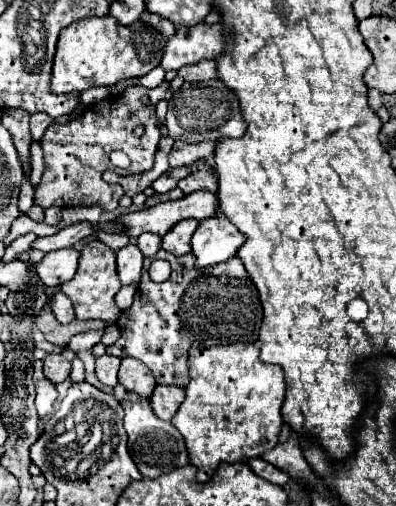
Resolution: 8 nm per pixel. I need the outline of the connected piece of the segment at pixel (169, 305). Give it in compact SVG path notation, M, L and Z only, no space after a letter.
M157 251L153 259L167 259L171 263L171 277L163 283L155 283L149 277L151 261L145 259L143 277L135 293L135 301L129 309L121 311L117 327L121 337L115 345L107 347L109 355L135 357L143 361L157 383L185 387L189 383L187 357L193 345L213 347L229 343L255 343L263 319L259 293L249 279L243 263L233 257L225 263L217 263L209 269L185 271L185 255L177 257L167 251Z

